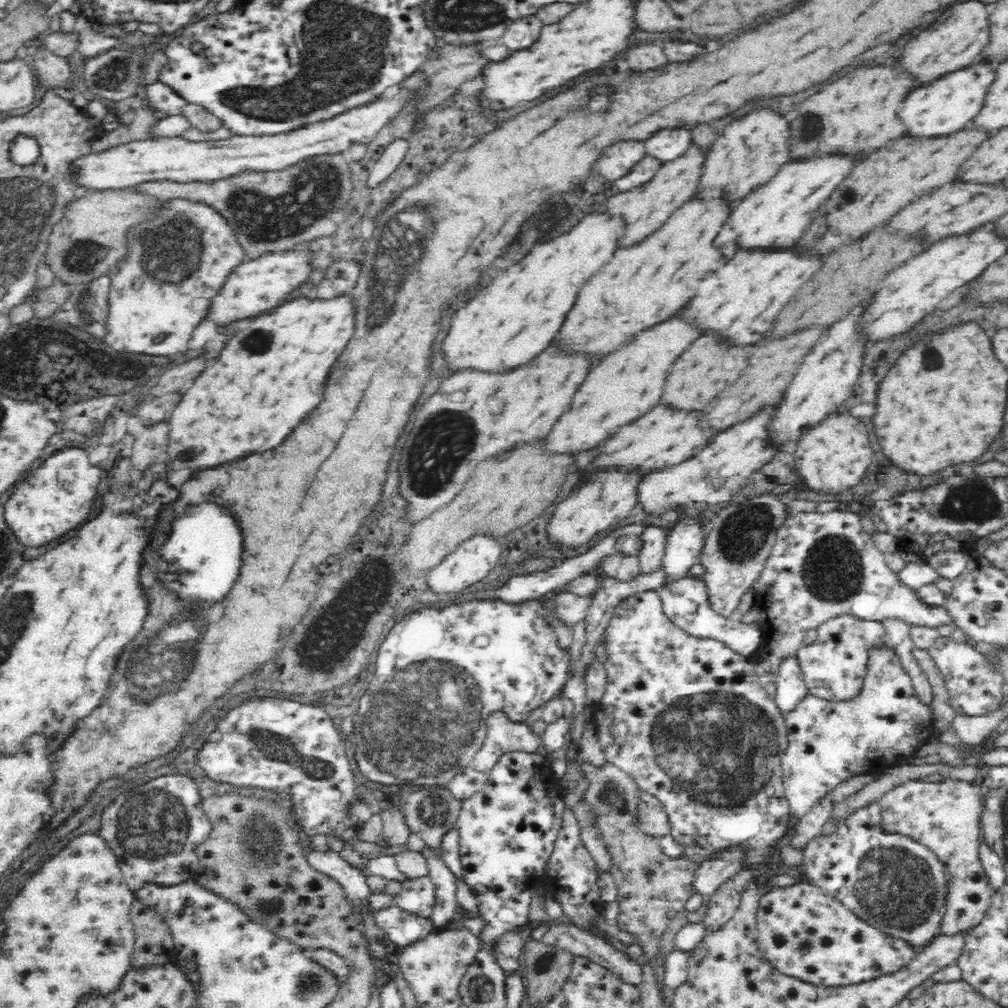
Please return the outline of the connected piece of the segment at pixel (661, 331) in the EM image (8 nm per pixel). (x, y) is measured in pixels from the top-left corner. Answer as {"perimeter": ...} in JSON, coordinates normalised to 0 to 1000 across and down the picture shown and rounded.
{"perimeter":[[[667,315],[653,321],[651,325],[635,329],[635,333],[619,341],[615,349],[603,351],[593,363],[583,369],[581,377],[567,393],[565,407],[562,407],[554,415],[554,419],[540,435],[540,448],[562,450],[583,446],[603,433],[611,431],[611,425],[625,421],[633,413],[639,413],[645,405],[651,403],[651,393],[657,385],[653,373],[659,373],[667,357],[671,357],[671,353],[679,349],[679,345],[683,345],[683,341],[687,341],[687,337],[692,333],[694,329],[683,325],[683,321],[679,321],[677,317]]]}

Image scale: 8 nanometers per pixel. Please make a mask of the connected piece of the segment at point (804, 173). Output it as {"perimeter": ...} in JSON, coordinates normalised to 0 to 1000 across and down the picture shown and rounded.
{"perimeter":[[[819,155],[817,159],[800,159],[794,163],[778,163],[774,171],[750,190],[740,194],[732,202],[722,218],[716,222],[714,232],[708,238],[708,244],[718,244],[726,238],[732,246],[750,248],[750,246],[782,246],[794,234],[798,222],[802,222],[804,210],[810,208],[810,202],[817,199],[817,194],[843,171],[845,159],[833,155]]]}

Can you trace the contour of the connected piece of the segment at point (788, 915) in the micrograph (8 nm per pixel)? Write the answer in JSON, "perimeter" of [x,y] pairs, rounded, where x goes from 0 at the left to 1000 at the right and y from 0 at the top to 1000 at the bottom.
{"perimeter":[[[805,875],[759,880],[752,897],[751,922],[753,941],[764,957],[776,966],[809,977],[832,979],[865,972],[889,964],[908,948],[907,940],[900,933],[861,917],[836,894],[819,888],[816,881]]]}

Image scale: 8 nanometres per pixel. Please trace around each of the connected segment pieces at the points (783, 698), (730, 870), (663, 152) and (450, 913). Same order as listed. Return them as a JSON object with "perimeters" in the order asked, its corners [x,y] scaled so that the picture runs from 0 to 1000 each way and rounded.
{"perimeters":[[[[789,652],[778,654],[777,658],[774,658],[769,680],[771,682],[767,694],[777,707],[788,704],[792,696],[801,690],[802,684]]],[[[728,843],[718,844],[713,851],[699,853],[692,858],[685,878],[688,885],[698,889],[708,885],[716,873],[720,873],[735,861],[734,855],[731,855],[732,848]]],[[[673,127],[673,129],[655,129],[651,135],[641,139],[641,149],[645,155],[665,161],[675,157],[685,145],[685,129]]],[[[429,842],[420,844],[427,856],[426,868],[432,877],[433,897],[426,912],[433,921],[442,921],[454,903],[452,894],[452,868],[441,859],[437,850],[431,848]]]]}

